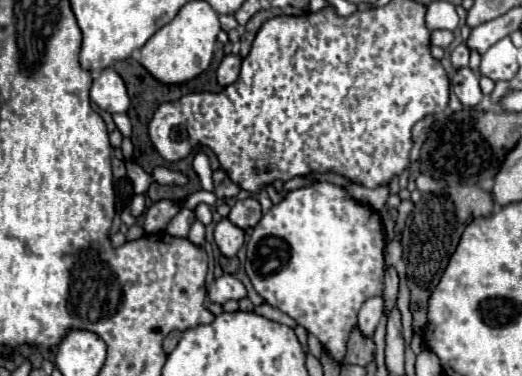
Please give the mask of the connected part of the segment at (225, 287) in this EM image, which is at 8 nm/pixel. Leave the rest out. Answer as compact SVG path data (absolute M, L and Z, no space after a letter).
M222 274L214 280L214 290L210 290L210 300L224 304L226 300L240 300L246 296L244 284L234 274Z

